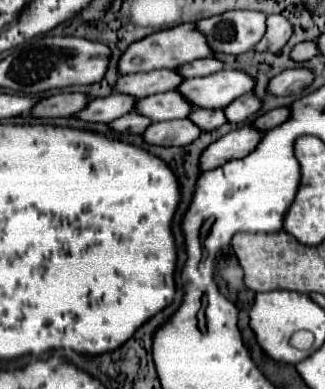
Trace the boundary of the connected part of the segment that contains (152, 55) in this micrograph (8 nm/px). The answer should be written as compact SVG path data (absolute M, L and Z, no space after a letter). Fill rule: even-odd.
M183 22L179 26L173 28L165 28L159 30L155 34L145 36L143 40L133 42L125 54L121 56L119 62L119 74L133 74L133 72L149 72L149 70L157 70L157 68L177 68L183 66L187 62L193 62L197 58L209 58L213 56L213 48L207 42L207 36L203 32L197 30L197 26L193 22Z

